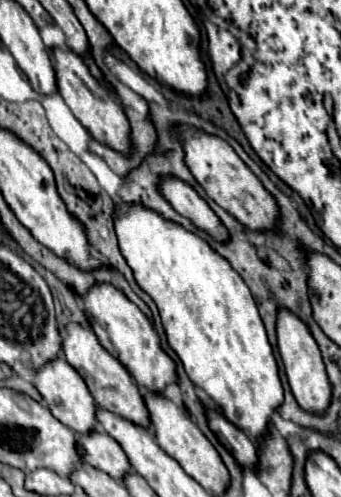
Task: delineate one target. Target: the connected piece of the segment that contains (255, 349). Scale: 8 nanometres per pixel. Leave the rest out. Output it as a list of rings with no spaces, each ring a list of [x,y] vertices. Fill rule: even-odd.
[[[122,203],[122,207],[114,205],[112,221],[120,253],[130,265],[138,287],[156,303],[168,345],[180,357],[190,381],[212,397],[228,421],[244,431],[250,431],[252,439],[264,437],[268,417],[282,403],[282,385],[258,307],[244,279],[202,237],[190,233],[178,223],[170,223],[140,203]]]

